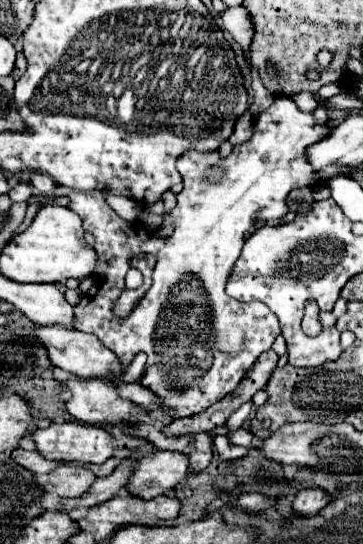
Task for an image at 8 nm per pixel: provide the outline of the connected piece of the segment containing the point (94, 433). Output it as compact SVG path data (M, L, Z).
M68 421L68 423L52 423L48 429L38 429L32 433L32 439L36 441L36 449L46 459L60 459L60 461L84 461L84 463L104 463L114 455L116 439L102 427L86 425L80 421Z

